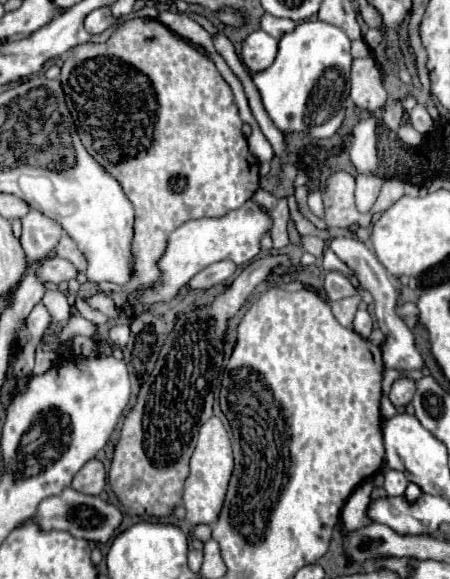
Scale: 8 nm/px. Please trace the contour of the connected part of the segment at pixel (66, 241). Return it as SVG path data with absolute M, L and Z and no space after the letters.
M67 234L61 236L61 240L59 240L57 248L55 248L55 254L57 254L59 258L69 260L69 262L75 264L75 266L87 266L87 258L85 258L85 254L75 246L75 242L73 242Z

